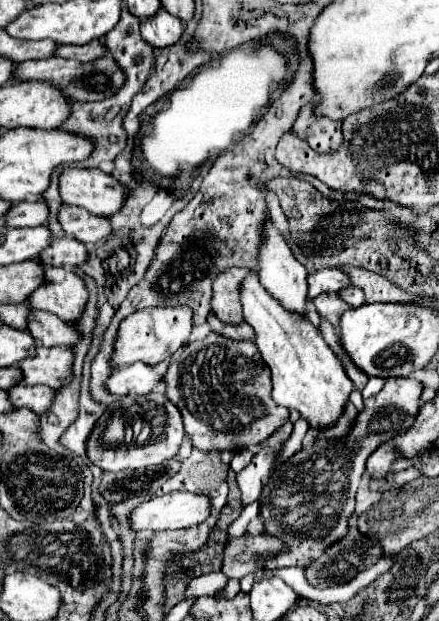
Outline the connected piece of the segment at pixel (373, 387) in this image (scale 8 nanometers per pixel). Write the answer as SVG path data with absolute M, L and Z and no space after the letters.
M369 377L369 380L365 388L361 392L363 399L367 399L371 396L375 396L375 394L378 394L380 390L383 388L384 384L385 381L382 378Z

